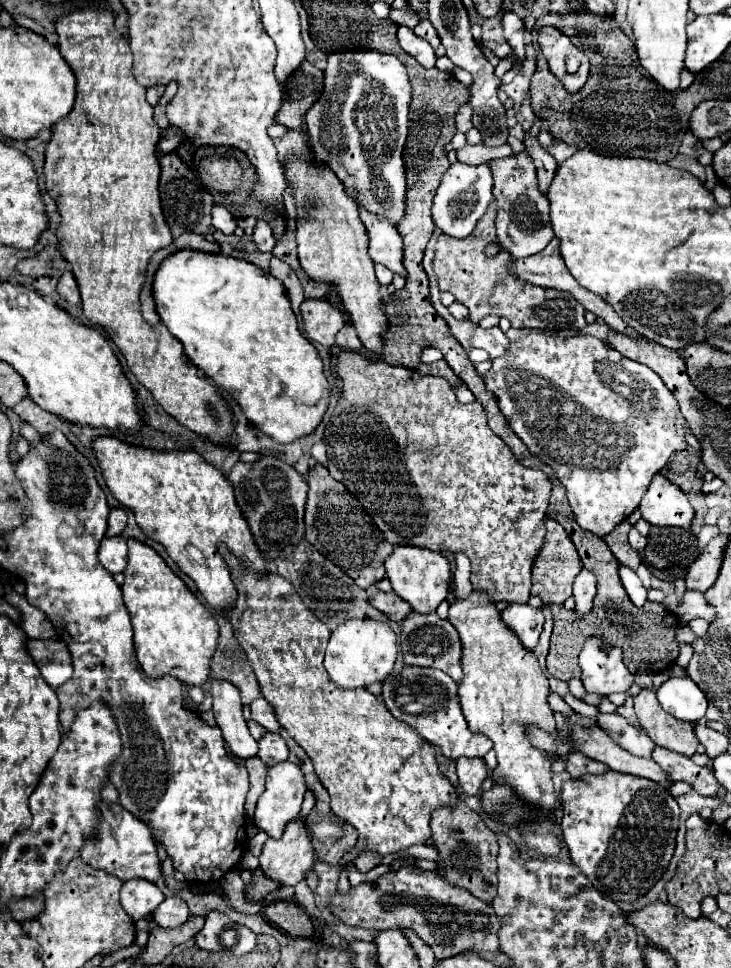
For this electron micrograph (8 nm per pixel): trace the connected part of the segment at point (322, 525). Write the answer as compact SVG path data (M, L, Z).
M315 464L309 472L309 504L305 510L305 538L325 554L335 566L349 574L359 588L379 584L385 578L385 558L393 552L393 546L385 540L383 532L375 528L375 522L363 512L363 506L351 496L343 484L329 476L329 470Z

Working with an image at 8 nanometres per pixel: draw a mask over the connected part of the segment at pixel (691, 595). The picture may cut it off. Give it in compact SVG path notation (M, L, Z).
M687 590L683 596L683 602L677 606L681 622L689 622L693 618L705 618L711 620L713 618L713 610L707 606L703 593L699 591Z

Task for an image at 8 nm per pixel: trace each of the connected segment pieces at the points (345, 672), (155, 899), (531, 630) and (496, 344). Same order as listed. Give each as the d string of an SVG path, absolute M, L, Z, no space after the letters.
M371 618L347 620L339 624L339 628L331 634L331 640L325 650L325 670L329 678L343 690L367 688L393 674L397 654L399 654L397 636L389 628L389 624Z
M127 880L121 888L121 906L133 920L151 916L163 898L163 892L147 880Z
M509 604L501 612L501 620L527 650L533 650L537 646L543 630L541 608L533 608L529 604Z
M495 326L489 330L477 328L477 332L471 338L471 344L475 348L483 348L489 354L489 358L495 360L507 354L507 344L511 344L511 340L505 336L505 332L501 332L499 326Z

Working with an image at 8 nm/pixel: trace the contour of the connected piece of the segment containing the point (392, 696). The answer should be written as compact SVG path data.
M405 666L399 674L393 674L389 680L383 682L381 698L397 720L407 722L423 740L429 740L433 746L441 748L443 756L451 760L457 760L461 756L483 758L493 748L493 742L487 736L473 734L469 730L461 712L457 684L441 670Z

